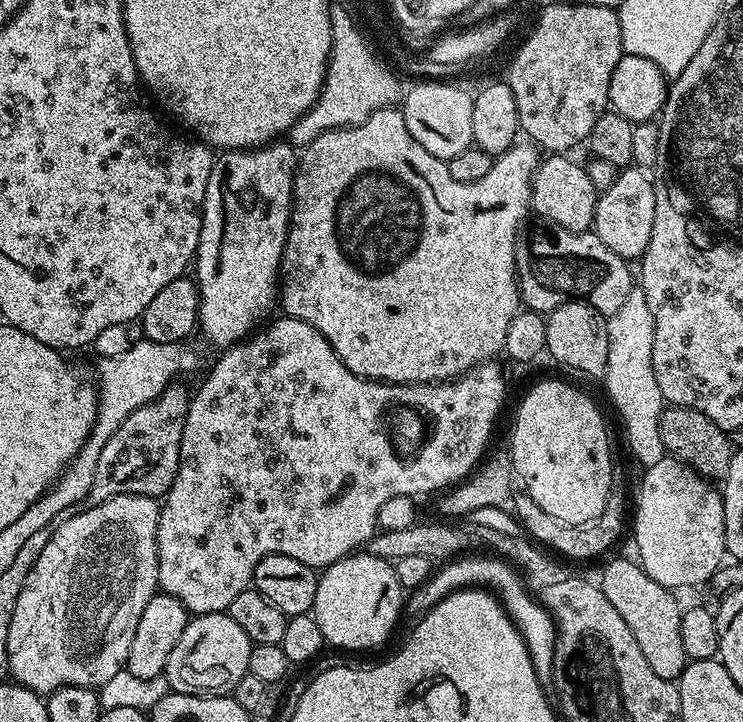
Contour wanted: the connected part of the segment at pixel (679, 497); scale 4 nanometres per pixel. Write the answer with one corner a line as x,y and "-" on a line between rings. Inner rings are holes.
665,456
643,474
634,516
634,540
641,568
664,588
680,590
682,586
707,583
723,565
727,553
723,495
717,489
715,491
705,477
676,457

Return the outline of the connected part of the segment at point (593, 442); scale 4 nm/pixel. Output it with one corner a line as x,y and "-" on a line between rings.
540,380
521,398
512,424
510,468
516,476
520,475
526,495
534,498
550,518
563,524
590,524
597,520
610,494
613,463
604,416
586,393
564,380

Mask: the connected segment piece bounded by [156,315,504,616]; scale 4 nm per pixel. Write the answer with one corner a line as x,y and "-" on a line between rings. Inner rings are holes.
281,315
279,319
276,321
273,319
267,326
253,331
240,343
223,349
219,353
220,357
213,362
208,377
201,382
200,389
194,392
188,401
186,426
182,430
178,474
160,504
156,541
158,542
159,591
165,596
178,598
189,614
205,616
211,612
227,612
230,602
234,602
234,597
250,587
258,562
262,562
262,558
267,556
282,554
290,558
298,558
298,562
317,570
329,568
342,557
353,555
376,535
378,510
382,510
382,506
386,506
390,498
399,496
416,498
419,497
418,495
426,495
427,492
436,492
439,488
448,490
472,476
477,465
485,459
484,451
488,448
488,439
496,428
496,419
499,418
500,407
504,404
504,372
496,362
475,364
471,370
463,372
456,379
445,380
438,384
386,384
382,380
368,380
365,376
354,374
354,370
350,370
346,362
338,358
332,344
326,342
326,338
314,325
302,322
293,316
-
387,404
413,408
430,421
430,431
423,444
407,458
394,447
389,429
387,427
384,429
384,407

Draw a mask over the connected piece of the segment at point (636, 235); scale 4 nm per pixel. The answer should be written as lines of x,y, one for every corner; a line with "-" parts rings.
628,166
617,171
616,181
606,191
596,197
596,209
592,219
592,228
596,237
614,254
629,262
639,261
646,246
650,246
650,230
654,230
655,183
649,173
639,166

